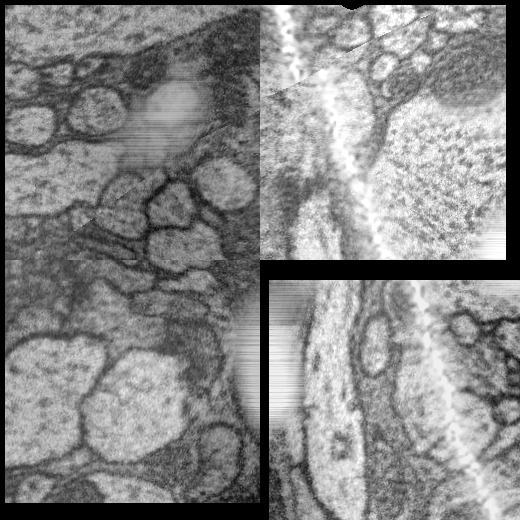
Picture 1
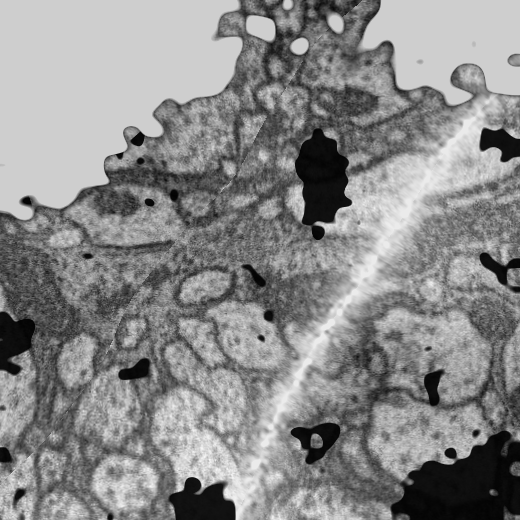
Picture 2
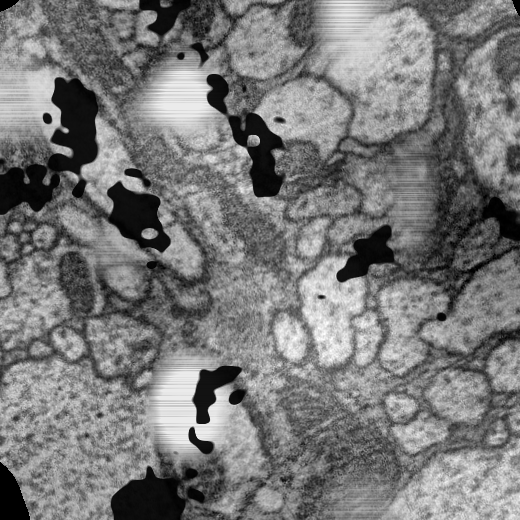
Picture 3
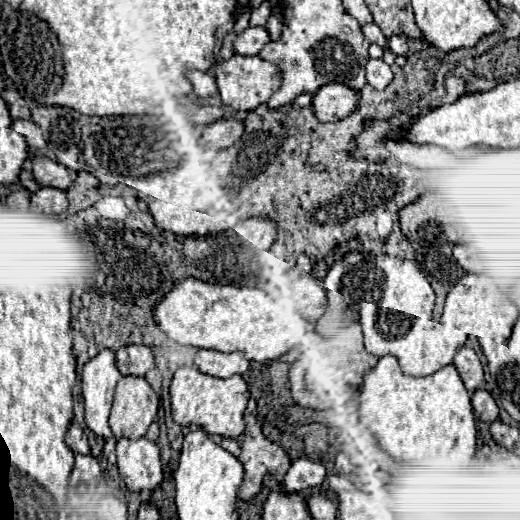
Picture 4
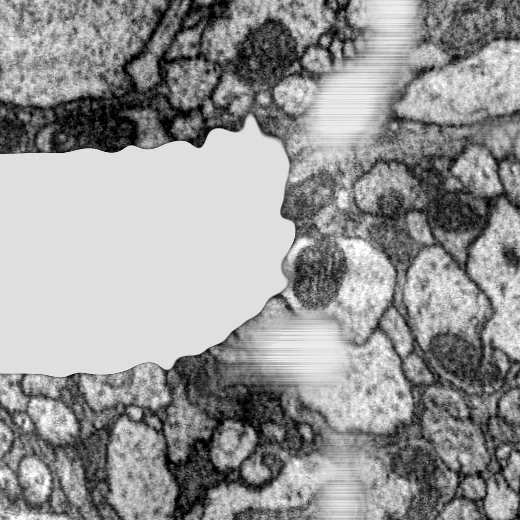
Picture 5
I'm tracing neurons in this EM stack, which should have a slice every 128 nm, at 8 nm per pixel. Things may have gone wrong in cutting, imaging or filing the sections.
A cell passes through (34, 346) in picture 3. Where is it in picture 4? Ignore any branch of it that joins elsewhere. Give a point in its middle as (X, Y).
(260, 15)

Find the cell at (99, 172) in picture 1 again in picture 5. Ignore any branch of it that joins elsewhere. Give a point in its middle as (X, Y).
(143, 494)

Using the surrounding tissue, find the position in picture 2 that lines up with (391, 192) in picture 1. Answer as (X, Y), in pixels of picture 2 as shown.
(191, 141)

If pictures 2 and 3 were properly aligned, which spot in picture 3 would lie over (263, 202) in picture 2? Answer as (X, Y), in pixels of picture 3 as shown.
(209, 339)

